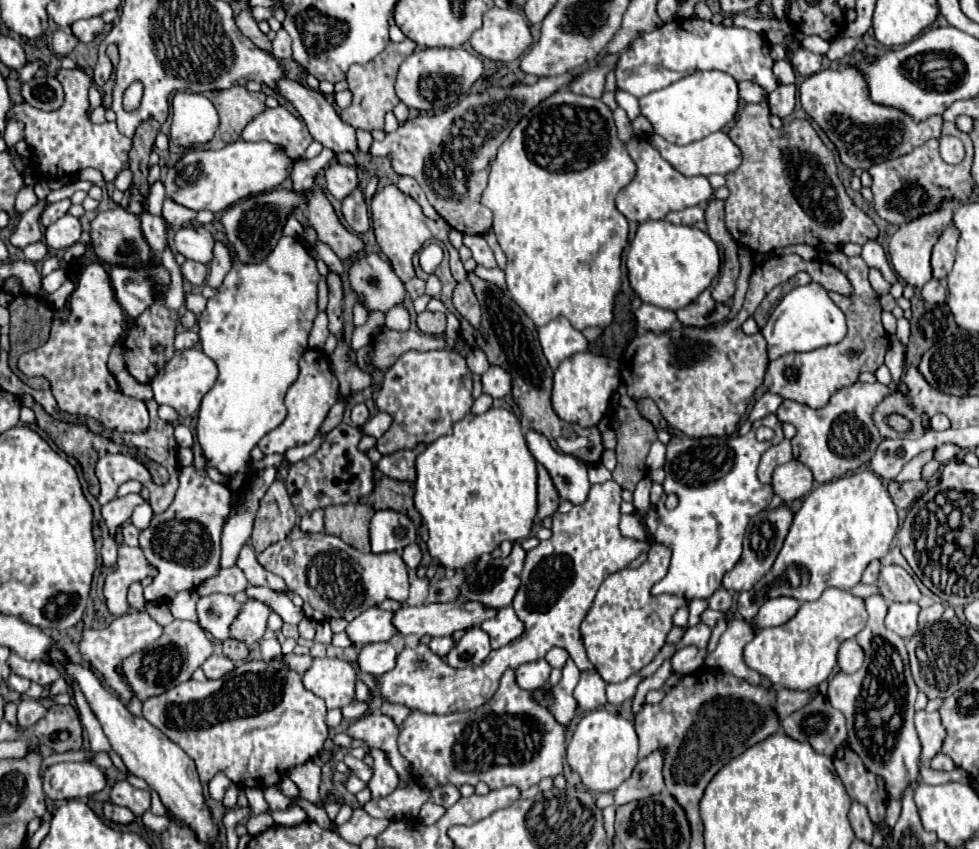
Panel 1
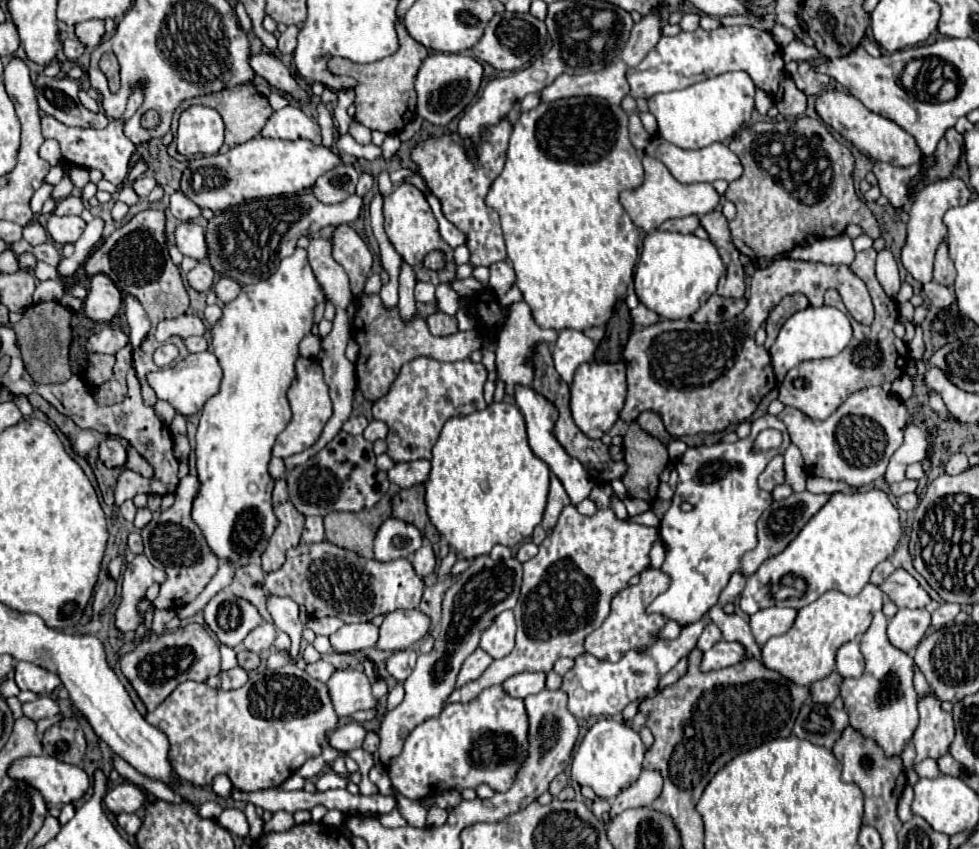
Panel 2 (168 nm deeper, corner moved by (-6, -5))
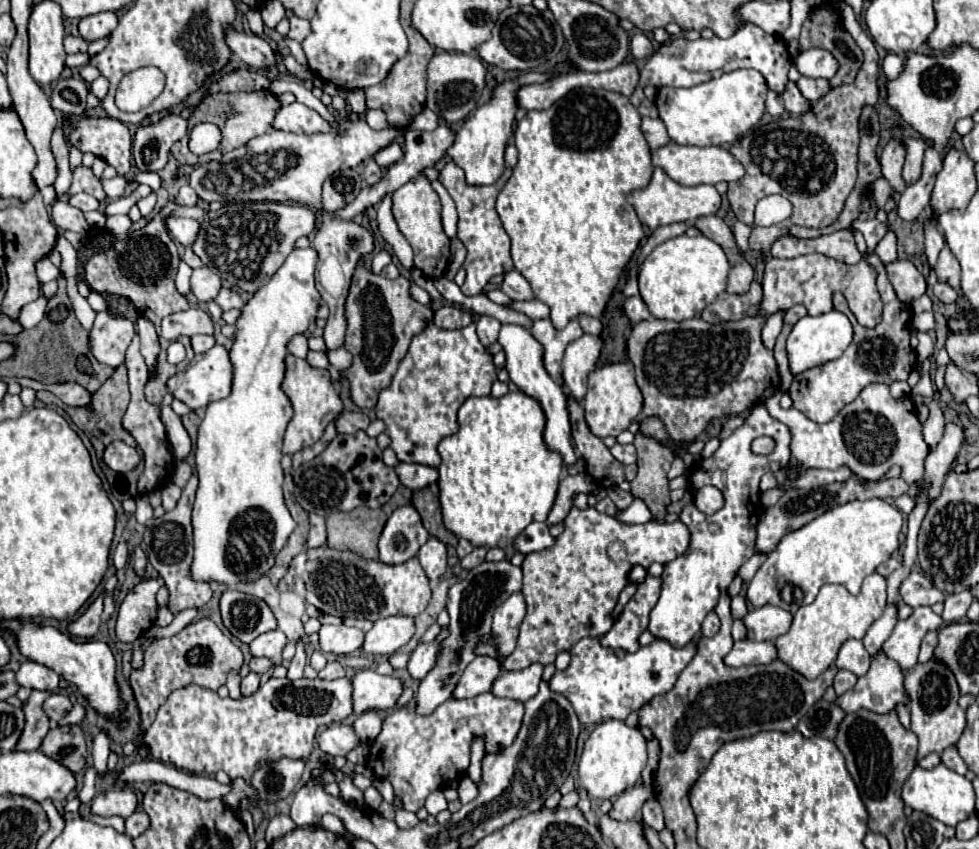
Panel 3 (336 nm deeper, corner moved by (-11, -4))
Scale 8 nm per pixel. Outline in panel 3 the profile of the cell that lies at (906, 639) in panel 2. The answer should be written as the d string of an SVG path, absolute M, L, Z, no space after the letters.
M919 606L907 620L899 620L889 640L883 644L887 658L895 660L903 672L917 664L919 644L929 630L943 626L943 618L937 616L929 606Z

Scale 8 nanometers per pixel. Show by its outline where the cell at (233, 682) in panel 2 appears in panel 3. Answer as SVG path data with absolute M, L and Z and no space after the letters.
M249 672L249 676L241 680L241 692L243 692L243 696L251 696L257 688L259 688L259 676L255 672Z

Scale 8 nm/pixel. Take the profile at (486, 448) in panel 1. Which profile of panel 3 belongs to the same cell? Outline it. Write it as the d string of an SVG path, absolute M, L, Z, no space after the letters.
M517 390L517 392L509 392L501 398L493 398L493 396L485 396L485 398L467 398L467 402L459 408L459 430L453 436L447 436L439 442L439 454L443 458L441 466L439 466L439 500L441 500L441 508L443 508L443 522L447 526L447 530L451 530L453 534L457 534L459 538L469 540L473 546L497 546L503 540L513 540L527 524L533 522L545 522L553 502L555 502L555 494L557 494L557 486L561 480L561 470L563 470L563 458L549 450L545 440L543 440L543 430L545 430L545 412L539 406L539 402L531 396L527 396L525 392Z

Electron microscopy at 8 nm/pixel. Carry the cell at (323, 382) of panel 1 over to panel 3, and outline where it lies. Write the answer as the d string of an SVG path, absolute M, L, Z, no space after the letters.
M291 354L285 356L285 378L283 378L281 388L289 396L293 410L295 410L295 414L293 414L289 426L287 426L285 438L283 438L283 454L295 454L295 452L315 444L323 436L325 426L337 414L343 412L343 402L339 398L339 394L335 392L327 370L313 368L303 358L295 358Z

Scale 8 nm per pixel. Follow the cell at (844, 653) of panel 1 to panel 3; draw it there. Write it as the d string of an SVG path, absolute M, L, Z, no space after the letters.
M847 640L837 654L835 666L841 670L855 672L857 676L863 676L871 666L871 656L867 654L861 640Z

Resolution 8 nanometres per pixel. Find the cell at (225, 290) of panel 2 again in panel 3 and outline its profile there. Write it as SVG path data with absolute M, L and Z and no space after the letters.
M221 288L219 296L215 298L215 302L221 306L221 310L231 310L231 308L243 308L243 300L235 290L229 288Z

